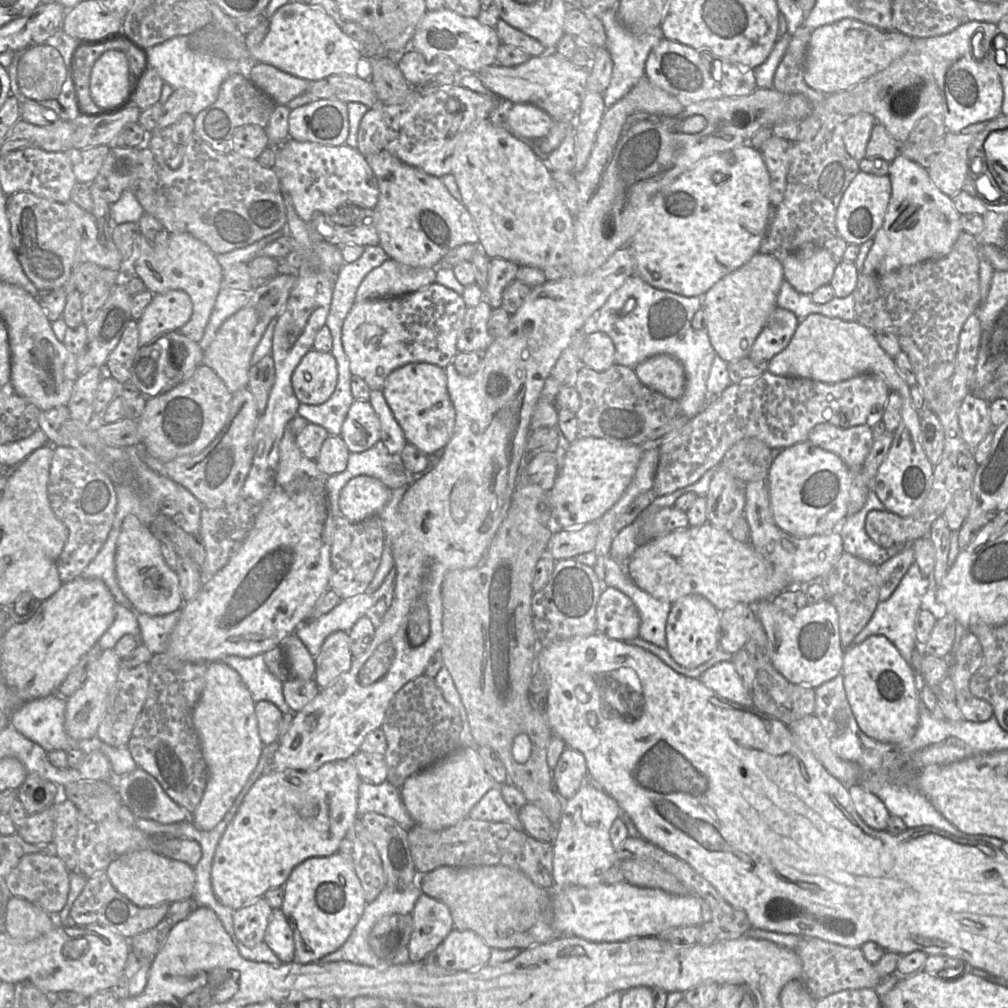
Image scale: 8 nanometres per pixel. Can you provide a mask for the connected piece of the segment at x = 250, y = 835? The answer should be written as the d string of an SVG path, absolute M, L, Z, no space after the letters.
M351 760L329 762L314 771L301 772L293 769L286 769L284 771L272 771L269 769L267 772L261 775L246 794L234 819L227 826L217 845L211 869L212 889L217 900L223 906L235 912L241 908L247 907L255 900L264 897L264 895L269 890L282 888L293 869L303 863L305 860L312 857L328 857L337 853L339 851L341 841L354 822L358 819L358 787L360 783L361 778Z

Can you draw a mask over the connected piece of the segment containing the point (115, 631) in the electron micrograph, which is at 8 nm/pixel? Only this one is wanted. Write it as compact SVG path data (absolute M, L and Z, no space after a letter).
M120 603L115 605L115 619L106 632L99 638L97 644L101 649L113 649L120 638L131 634L140 640L140 627L137 613L133 608L126 607Z

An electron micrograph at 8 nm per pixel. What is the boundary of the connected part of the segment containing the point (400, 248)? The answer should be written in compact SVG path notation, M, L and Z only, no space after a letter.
M387 151L365 157L378 181L379 197L375 211L379 245L389 258L412 267L436 269L439 261L450 250L462 244L478 244L479 237L474 221L462 202L457 201L439 177L407 165Z

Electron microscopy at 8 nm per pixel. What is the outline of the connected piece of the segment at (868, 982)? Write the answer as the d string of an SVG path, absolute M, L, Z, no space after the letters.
M804 937L795 950L802 962L799 980L815 1000L843 990L875 988L881 981L874 964L870 963L861 948L849 948L814 937Z

